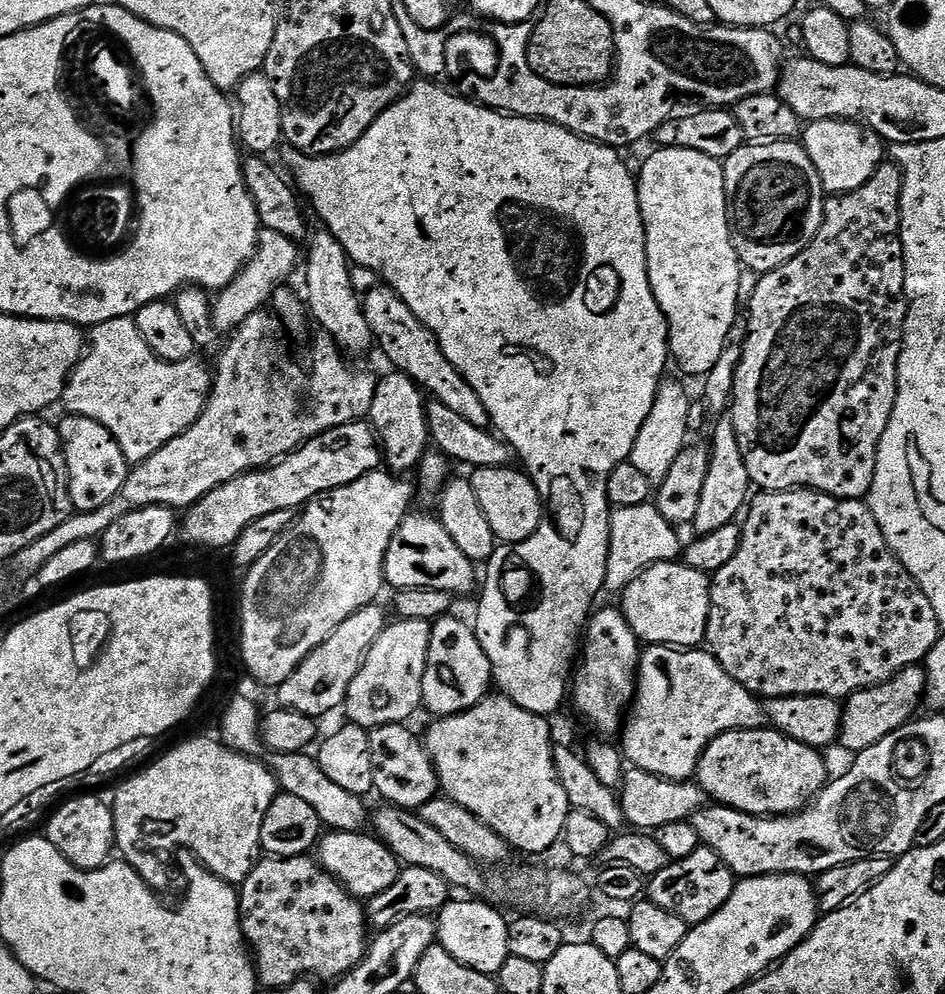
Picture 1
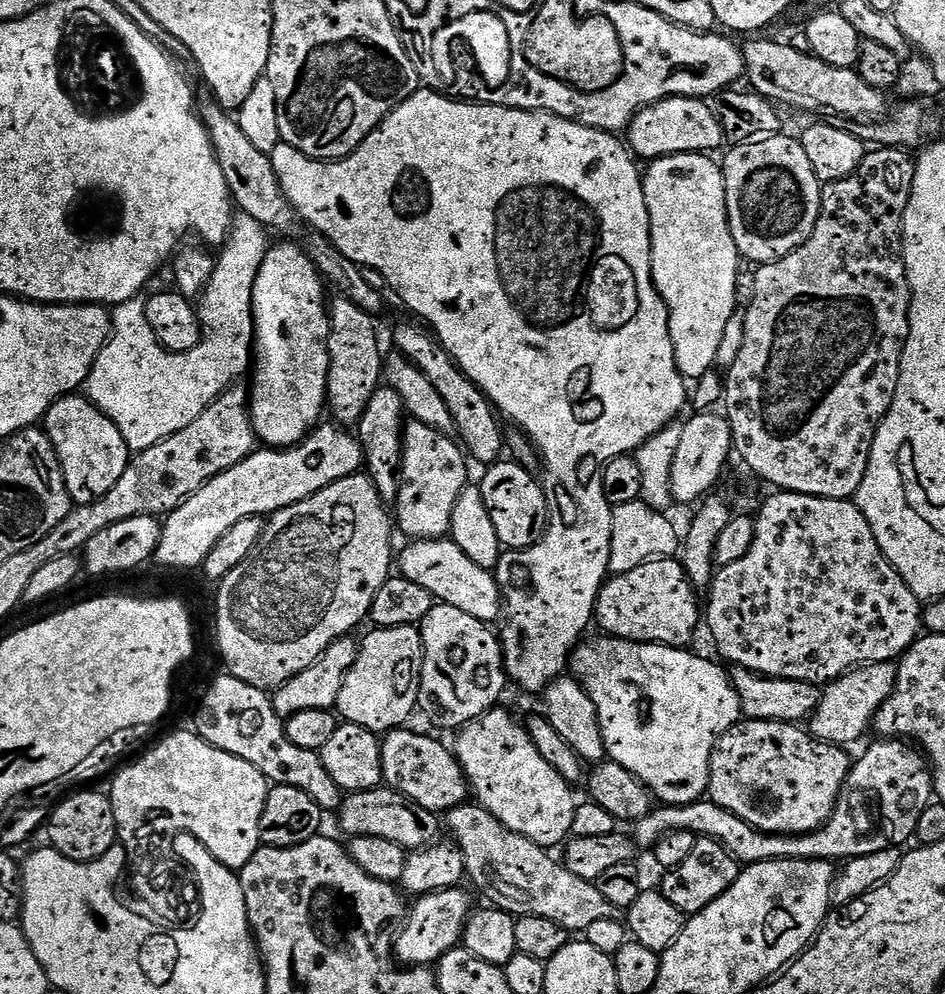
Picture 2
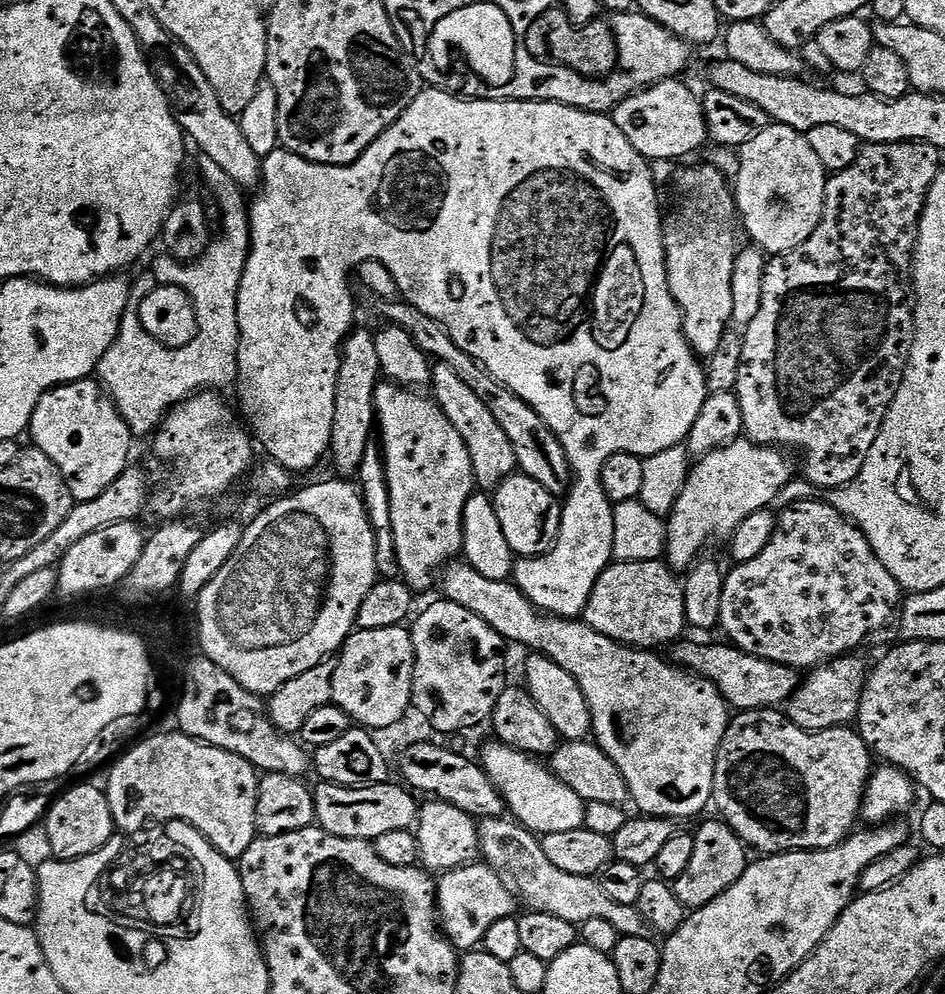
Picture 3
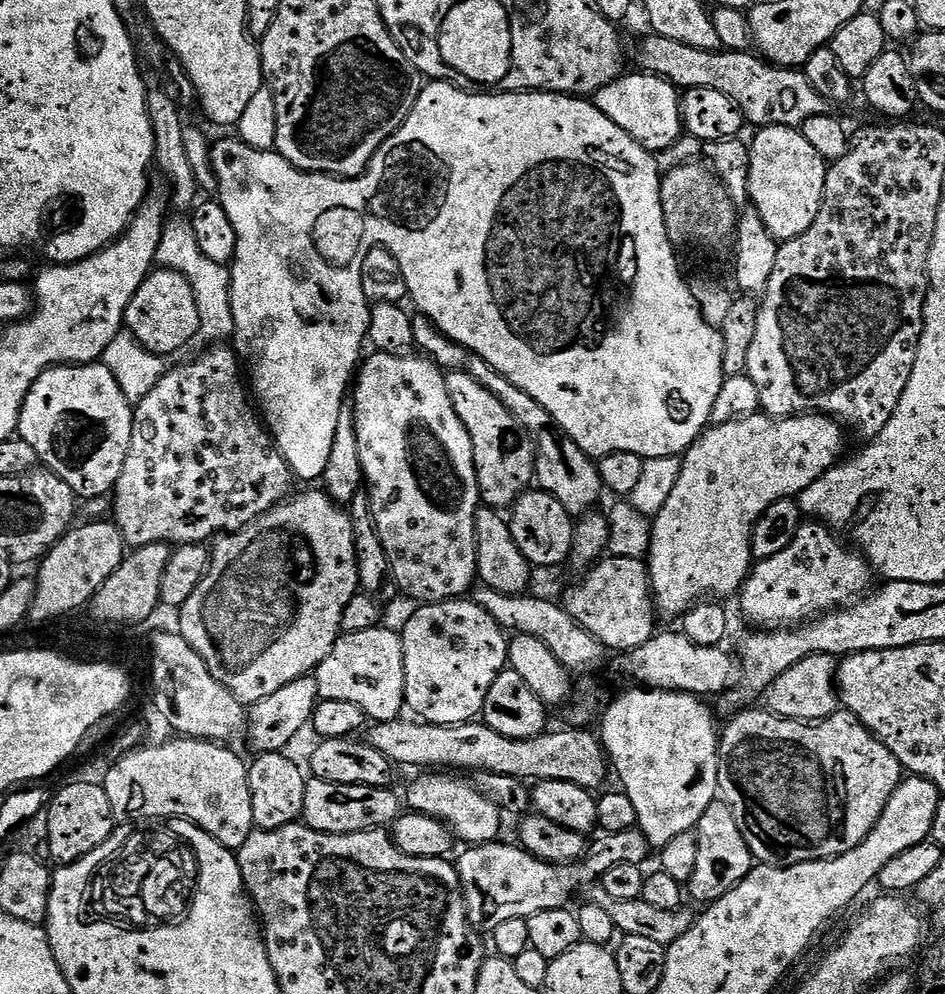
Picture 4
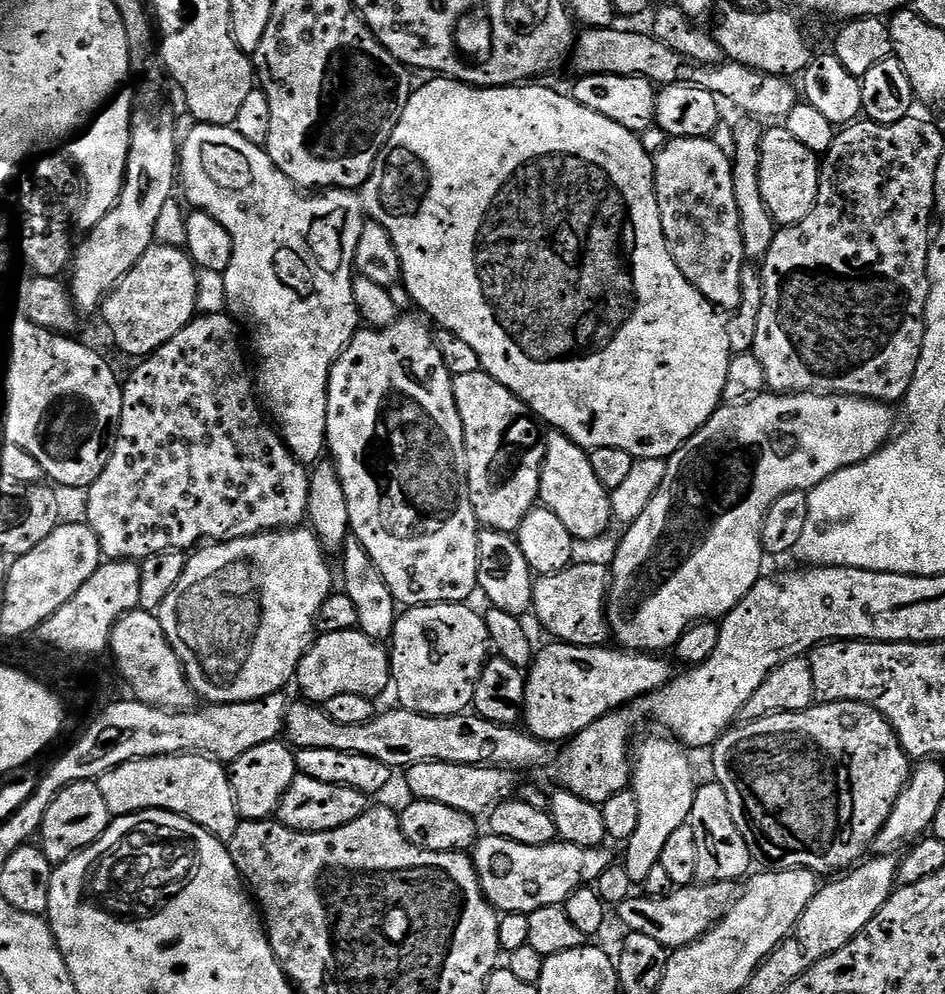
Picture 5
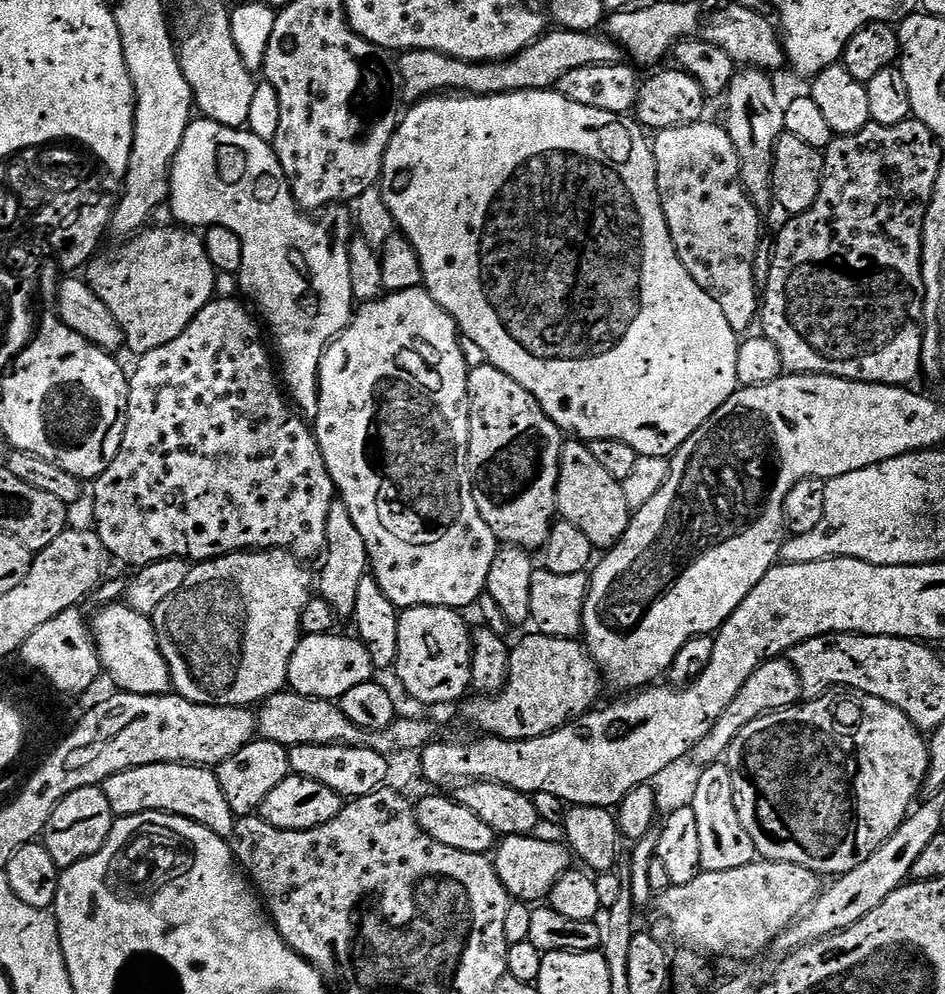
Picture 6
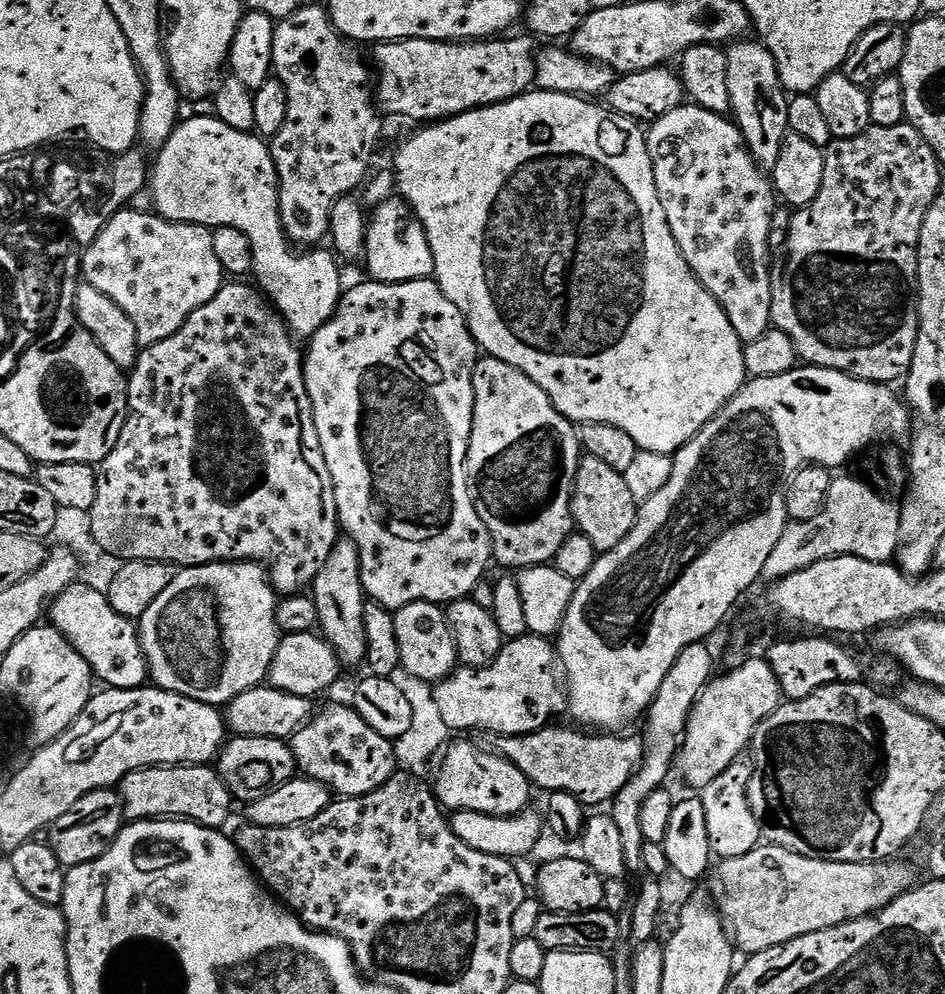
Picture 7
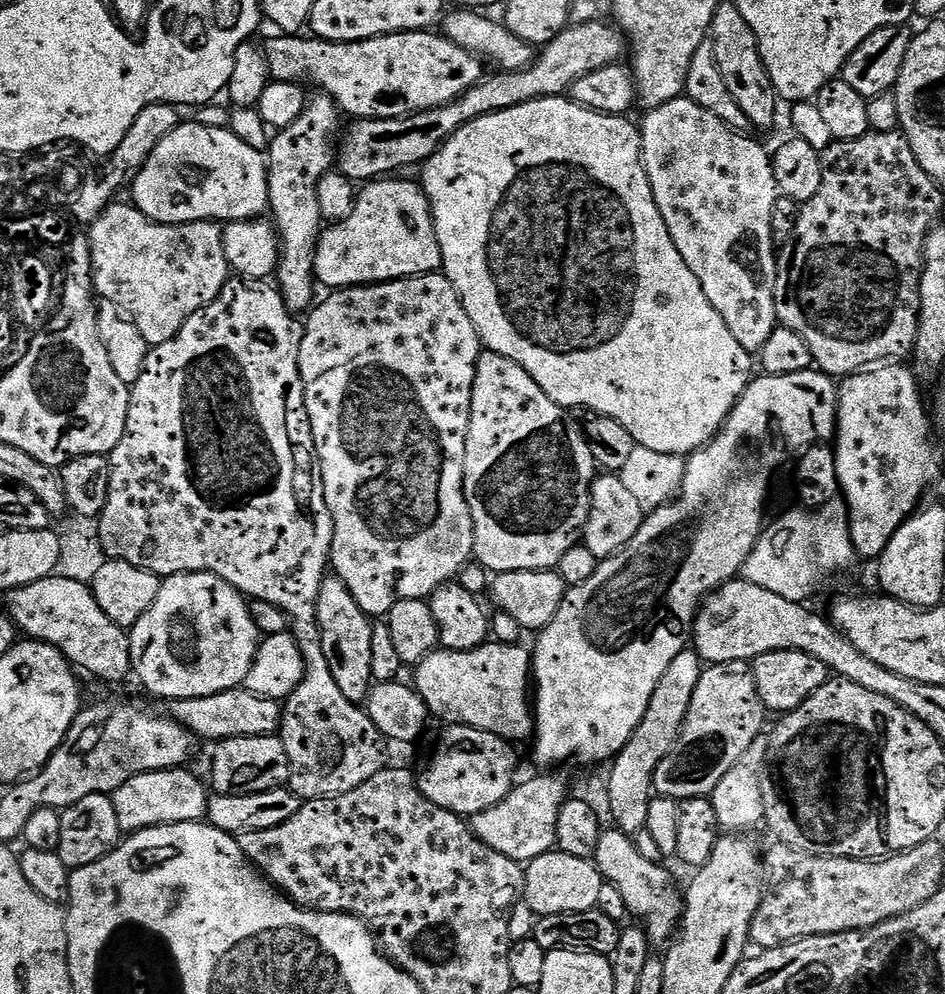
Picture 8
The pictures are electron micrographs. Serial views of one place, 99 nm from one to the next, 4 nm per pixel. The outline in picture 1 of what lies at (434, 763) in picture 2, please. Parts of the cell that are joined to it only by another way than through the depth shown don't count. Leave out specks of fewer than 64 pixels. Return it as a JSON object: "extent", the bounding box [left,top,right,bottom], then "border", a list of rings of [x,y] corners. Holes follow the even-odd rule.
{"extent":[370,724,441,810],"border":[[[384,724],[381,728],[371,729],[370,750],[372,751],[372,761],[374,762],[374,789],[380,792],[381,801],[398,808],[418,810],[426,802],[435,800],[441,791],[440,779],[436,773],[436,766],[432,761],[425,741],[420,740],[404,724]]]}

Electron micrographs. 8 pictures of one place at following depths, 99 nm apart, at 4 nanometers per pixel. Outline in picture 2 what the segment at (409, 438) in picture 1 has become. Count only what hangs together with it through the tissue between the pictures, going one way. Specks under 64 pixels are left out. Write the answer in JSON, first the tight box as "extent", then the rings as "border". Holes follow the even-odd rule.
{"extent":[358,386,406,505],"border":[[[387,386],[380,387],[370,398],[366,414],[362,414],[358,425],[358,439],[364,445],[364,463],[366,475],[374,482],[384,503],[395,505],[400,493],[400,478],[404,466],[404,429],[406,413],[402,398]],[[360,431],[360,432],[359,432]]]}

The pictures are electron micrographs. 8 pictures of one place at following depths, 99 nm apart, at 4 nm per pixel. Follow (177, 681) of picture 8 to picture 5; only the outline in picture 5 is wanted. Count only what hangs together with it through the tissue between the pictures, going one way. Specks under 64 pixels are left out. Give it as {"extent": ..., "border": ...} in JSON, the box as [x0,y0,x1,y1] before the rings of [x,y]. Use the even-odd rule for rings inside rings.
{"extent":[158,526,334,705],"border":[[[297,526],[265,530],[257,536],[237,540],[208,542],[187,557],[183,587],[162,601],[158,615],[199,697],[205,696],[209,705],[250,702],[284,692],[287,684],[295,681],[302,658],[318,635],[322,606],[334,591],[327,554],[325,545],[311,527]]]}

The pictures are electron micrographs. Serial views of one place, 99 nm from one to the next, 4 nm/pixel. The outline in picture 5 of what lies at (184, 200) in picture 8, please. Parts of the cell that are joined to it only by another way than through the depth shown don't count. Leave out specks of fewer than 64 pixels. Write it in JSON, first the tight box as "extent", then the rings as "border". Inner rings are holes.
{"extent":[179,123,362,466],"border":[[[197,123],[195,125],[196,129],[193,130],[192,133],[189,134],[188,137],[183,137],[182,147],[180,149],[180,174],[179,179],[182,181],[182,192],[185,192],[188,195],[188,200],[193,209],[199,210],[201,212],[210,213],[218,222],[222,222],[222,226],[226,226],[226,230],[230,230],[230,234],[234,238],[234,258],[230,262],[230,266],[227,270],[222,273],[224,278],[224,287],[228,289],[228,295],[231,297],[233,301],[237,300],[238,303],[241,304],[242,307],[245,308],[246,311],[252,315],[252,320],[254,323],[260,327],[260,332],[264,336],[260,336],[256,340],[256,356],[260,359],[260,372],[258,368],[258,388],[262,393],[263,399],[267,401],[269,400],[269,404],[266,404],[267,411],[270,413],[271,419],[275,421],[278,425],[278,431],[281,436],[284,437],[284,441],[287,444],[288,448],[291,449],[292,453],[296,458],[300,461],[301,464],[305,466],[312,466],[317,463],[321,459],[320,456],[325,454],[326,449],[328,448],[328,421],[329,421],[329,380],[332,374],[332,367],[336,364],[336,359],[343,354],[346,349],[348,349],[348,343],[351,342],[352,339],[356,336],[357,332],[361,331],[362,328],[362,317],[360,314],[360,307],[356,304],[356,298],[354,296],[354,290],[356,286],[356,281],[354,279],[354,268],[351,263],[344,264],[344,260],[351,261],[354,256],[353,249],[351,247],[344,248],[344,211],[348,208],[348,196],[349,193],[344,190],[320,190],[315,194],[309,194],[307,191],[301,190],[297,188],[294,182],[290,182],[290,178],[286,174],[282,174],[282,170],[270,159],[267,151],[261,145],[255,144],[254,142],[250,142],[250,138],[246,138],[242,134],[238,134],[236,132],[235,127],[225,126],[223,124],[201,124]]]}

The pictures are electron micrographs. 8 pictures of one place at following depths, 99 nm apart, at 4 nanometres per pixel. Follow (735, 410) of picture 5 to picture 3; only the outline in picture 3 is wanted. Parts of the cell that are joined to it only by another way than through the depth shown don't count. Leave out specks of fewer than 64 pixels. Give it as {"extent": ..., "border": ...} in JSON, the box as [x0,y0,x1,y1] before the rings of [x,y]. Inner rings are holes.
{"extent":[666,438,794,570],"border":[[[747,438],[733,440],[725,448],[699,457],[691,465],[686,486],[678,494],[672,515],[667,517],[666,560],[673,569],[687,570],[701,559],[704,547],[717,536],[727,541],[759,508],[775,505],[776,496],[794,478],[787,451],[776,446],[761,446]]]}

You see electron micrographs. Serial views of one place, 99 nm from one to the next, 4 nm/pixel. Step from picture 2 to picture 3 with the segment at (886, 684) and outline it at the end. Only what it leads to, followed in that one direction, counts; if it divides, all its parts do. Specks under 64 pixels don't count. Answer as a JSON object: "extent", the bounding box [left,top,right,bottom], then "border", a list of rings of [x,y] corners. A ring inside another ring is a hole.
{"extent":[786,654,870,732],"border":[[[856,654],[839,656],[834,661],[811,669],[786,705],[788,719],[807,732],[821,732],[827,728],[851,725],[860,713],[862,690],[870,671],[869,665],[864,665],[858,657]]]}

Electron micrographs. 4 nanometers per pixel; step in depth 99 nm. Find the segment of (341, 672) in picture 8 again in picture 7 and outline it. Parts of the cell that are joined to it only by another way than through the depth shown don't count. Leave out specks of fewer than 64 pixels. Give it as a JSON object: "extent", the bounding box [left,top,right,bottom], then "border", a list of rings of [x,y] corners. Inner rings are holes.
{"extent":[310,539,366,669],"border":[[[337,539],[336,545],[330,550],[330,558],[326,558],[326,566],[318,570],[310,585],[310,595],[314,606],[318,606],[319,635],[328,641],[345,669],[356,668],[359,664],[361,667],[366,661],[366,597],[360,581],[360,555],[352,540]]]}

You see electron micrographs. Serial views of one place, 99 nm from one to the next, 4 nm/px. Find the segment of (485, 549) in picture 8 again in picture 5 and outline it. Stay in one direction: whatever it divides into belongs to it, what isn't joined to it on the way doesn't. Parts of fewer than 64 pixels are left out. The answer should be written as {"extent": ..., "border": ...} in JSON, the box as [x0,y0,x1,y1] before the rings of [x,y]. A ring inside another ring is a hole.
{"extent":[452,371,546,533],"border":[[[457,371],[452,378],[468,451],[470,498],[484,528],[515,533],[540,499],[546,432],[531,408],[489,372]]]}

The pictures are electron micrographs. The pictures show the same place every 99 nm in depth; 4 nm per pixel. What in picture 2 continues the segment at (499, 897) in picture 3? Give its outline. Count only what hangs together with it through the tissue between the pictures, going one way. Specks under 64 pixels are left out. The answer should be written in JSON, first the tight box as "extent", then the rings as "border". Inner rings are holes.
{"extent":[394,886,474,965],"border":[[[457,886],[441,892],[429,892],[427,896],[419,897],[413,908],[411,905],[402,924],[404,929],[398,932],[394,940],[394,956],[401,965],[435,965],[446,953],[463,941],[464,928],[474,905],[468,901],[468,896],[462,889],[463,887]]]}

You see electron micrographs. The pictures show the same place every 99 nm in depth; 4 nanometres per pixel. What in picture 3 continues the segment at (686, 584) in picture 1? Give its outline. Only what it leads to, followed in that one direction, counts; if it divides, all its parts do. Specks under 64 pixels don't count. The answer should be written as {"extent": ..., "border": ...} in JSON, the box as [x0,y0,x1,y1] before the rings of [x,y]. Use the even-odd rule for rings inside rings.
{"extent":[582,559,688,650],"border":[[[663,559],[613,562],[598,578],[582,619],[598,634],[629,648],[660,650],[663,644],[675,645],[688,622],[681,577]]]}

